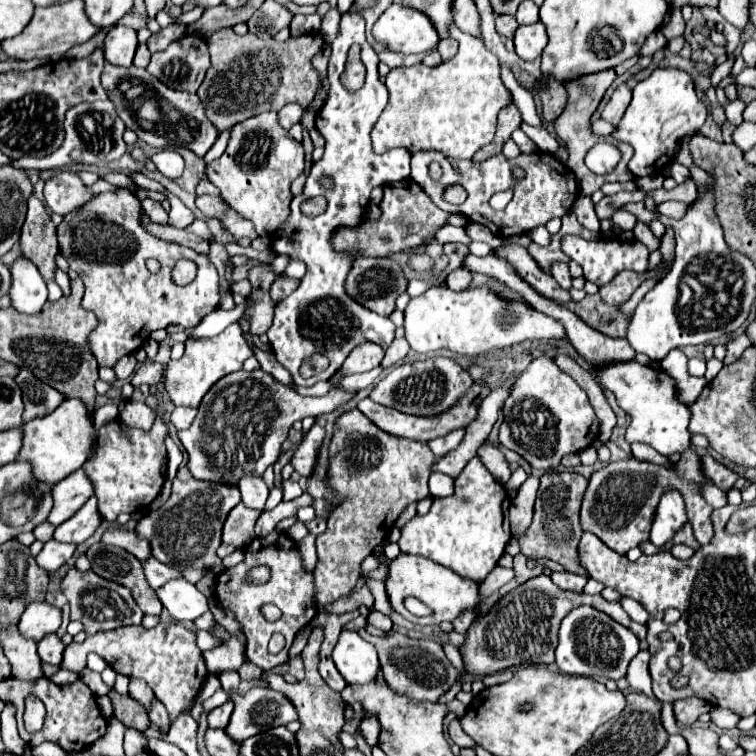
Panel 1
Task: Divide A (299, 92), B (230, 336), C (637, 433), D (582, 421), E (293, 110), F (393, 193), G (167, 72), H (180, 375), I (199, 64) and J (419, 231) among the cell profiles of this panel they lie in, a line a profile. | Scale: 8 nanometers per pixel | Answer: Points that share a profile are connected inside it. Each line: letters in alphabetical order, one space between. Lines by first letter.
A
B H
C
D
E
F J
G I

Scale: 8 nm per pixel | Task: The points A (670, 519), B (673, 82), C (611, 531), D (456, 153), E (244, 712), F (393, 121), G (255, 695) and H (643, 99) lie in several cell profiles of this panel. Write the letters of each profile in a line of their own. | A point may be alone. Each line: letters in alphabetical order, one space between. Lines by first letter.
A
B H
C
D F
E G

